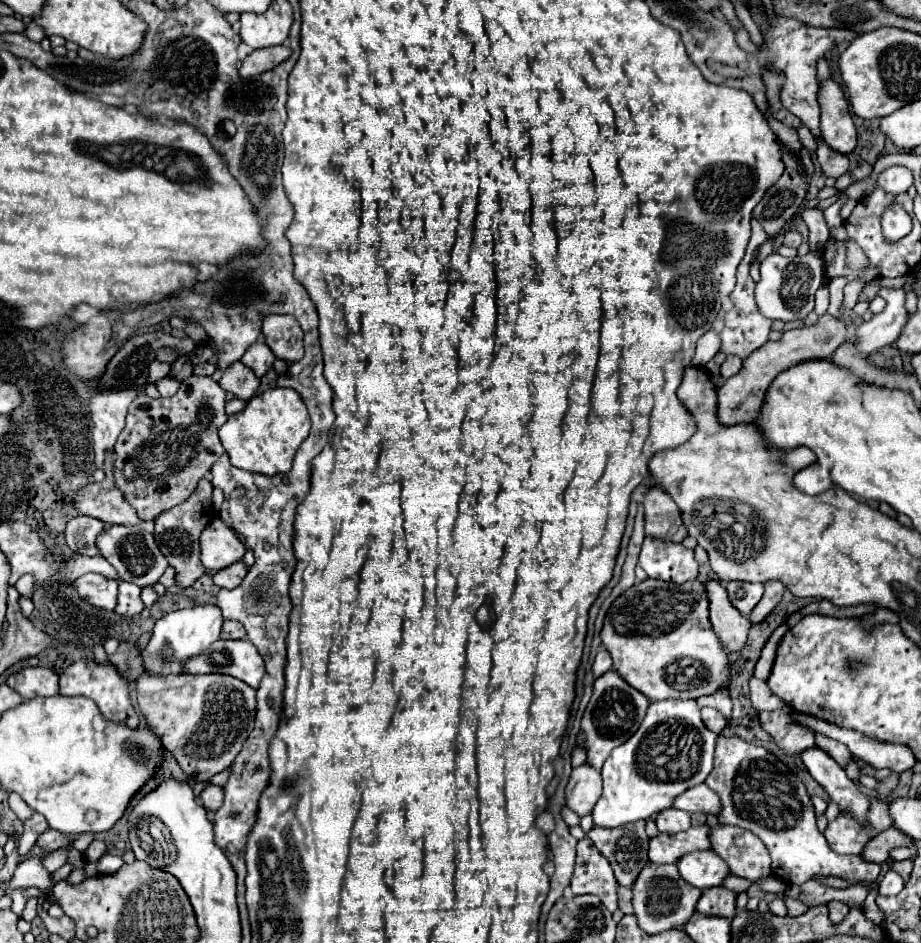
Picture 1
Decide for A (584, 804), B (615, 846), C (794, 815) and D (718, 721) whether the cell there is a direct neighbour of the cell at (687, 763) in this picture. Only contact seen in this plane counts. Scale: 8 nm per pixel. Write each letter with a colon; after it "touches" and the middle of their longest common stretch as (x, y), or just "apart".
A: touches (602, 790)
B: touches (621, 825)
C: touches (713, 758)
D: touches (705, 725)

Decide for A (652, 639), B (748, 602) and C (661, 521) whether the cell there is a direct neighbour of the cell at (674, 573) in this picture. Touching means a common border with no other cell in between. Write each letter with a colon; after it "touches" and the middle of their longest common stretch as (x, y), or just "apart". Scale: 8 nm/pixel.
A: touches (671, 581)
B: apart
C: touches (664, 539)

